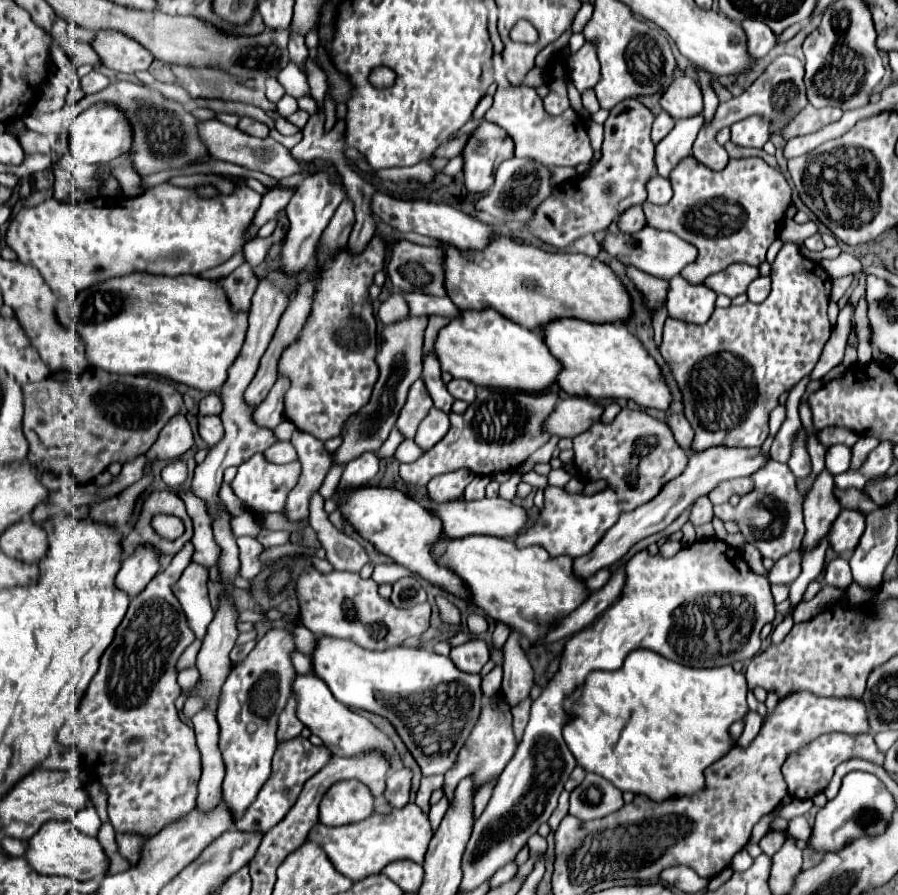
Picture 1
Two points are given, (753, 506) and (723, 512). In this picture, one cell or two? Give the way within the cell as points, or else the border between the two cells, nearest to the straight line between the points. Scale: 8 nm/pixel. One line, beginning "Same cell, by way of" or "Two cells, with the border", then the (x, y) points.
Same cell, by way of (741, 514)

